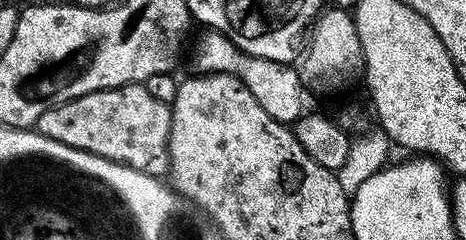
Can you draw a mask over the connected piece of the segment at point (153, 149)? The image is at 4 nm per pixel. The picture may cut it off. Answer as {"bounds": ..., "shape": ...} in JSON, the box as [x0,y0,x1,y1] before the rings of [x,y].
{"bounds":[35,83,171,177],"shape":[[[127,83],[124,87],[86,93],[46,109],[46,113],[38,117],[35,130],[50,141],[84,151],[88,157],[97,155],[100,161],[138,171],[144,177],[164,177],[170,171],[168,138],[171,124],[169,104],[158,101],[141,84]]]}

